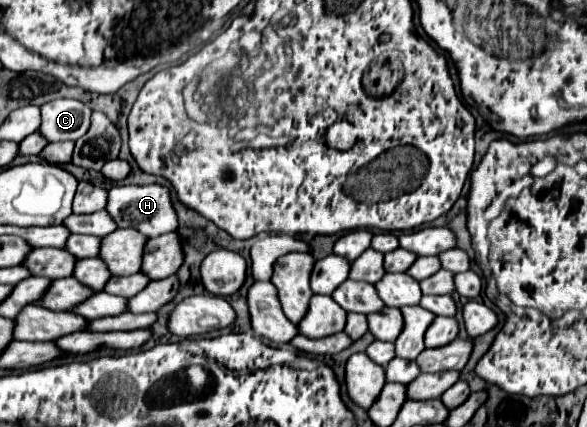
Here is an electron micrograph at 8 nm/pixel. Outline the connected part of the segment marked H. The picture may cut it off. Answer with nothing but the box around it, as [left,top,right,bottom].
[105,185,177,237]

